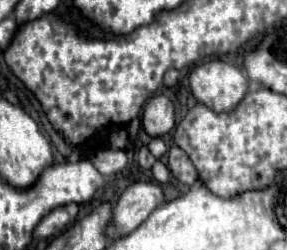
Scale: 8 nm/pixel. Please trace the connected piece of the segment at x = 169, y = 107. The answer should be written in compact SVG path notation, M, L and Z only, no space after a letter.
M155 94L145 102L143 128L149 136L163 136L175 126L175 106L165 94Z

